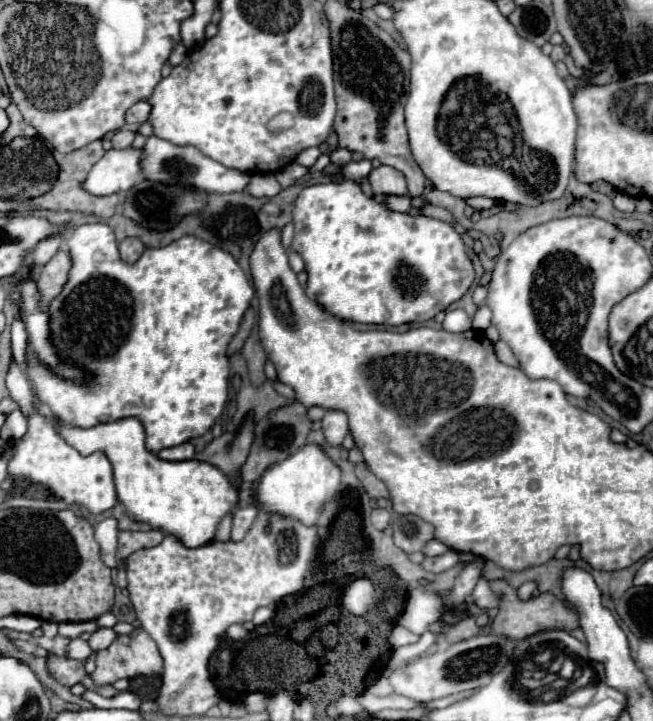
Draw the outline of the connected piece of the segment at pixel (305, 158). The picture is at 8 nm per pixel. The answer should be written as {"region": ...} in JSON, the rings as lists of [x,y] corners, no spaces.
{"region":[[[306,148],[306,150],[302,150],[302,152],[298,154],[296,162],[308,168],[308,166],[312,166],[312,164],[318,160],[318,156],[320,156],[320,148]]]}

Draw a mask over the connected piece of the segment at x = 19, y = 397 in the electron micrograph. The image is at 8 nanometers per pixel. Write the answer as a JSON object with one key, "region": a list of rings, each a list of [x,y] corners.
{"region":[[[16,362],[8,370],[6,386],[10,390],[10,398],[14,398],[18,402],[18,406],[30,416],[28,432],[18,442],[14,442],[16,456],[8,464],[10,476],[18,476],[18,478],[28,476],[32,482],[50,488],[52,494],[62,498],[66,504],[74,504],[74,502],[82,504],[94,514],[100,514],[100,512],[112,508],[118,498],[116,498],[116,490],[114,490],[114,482],[112,482],[112,468],[110,468],[110,462],[106,460],[106,456],[102,456],[102,452],[94,452],[90,456],[80,456],[72,446],[68,446],[56,434],[54,422],[48,416],[34,410],[32,386]]]}

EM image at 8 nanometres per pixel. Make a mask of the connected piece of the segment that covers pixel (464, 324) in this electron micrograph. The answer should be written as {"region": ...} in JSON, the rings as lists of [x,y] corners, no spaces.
{"region":[[[450,310],[450,312],[446,312],[442,326],[448,332],[464,332],[464,330],[472,328],[472,320],[468,318],[468,314],[464,310]]]}

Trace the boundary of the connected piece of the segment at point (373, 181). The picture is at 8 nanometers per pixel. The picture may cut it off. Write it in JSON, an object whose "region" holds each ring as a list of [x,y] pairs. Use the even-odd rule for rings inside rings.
{"region":[[[378,166],[370,172],[370,178],[368,178],[370,186],[372,186],[372,192],[376,198],[380,196],[390,196],[390,194],[396,194],[396,196],[402,196],[402,194],[408,194],[406,190],[406,180],[402,176],[402,172],[398,172],[396,168],[392,166]]]}

